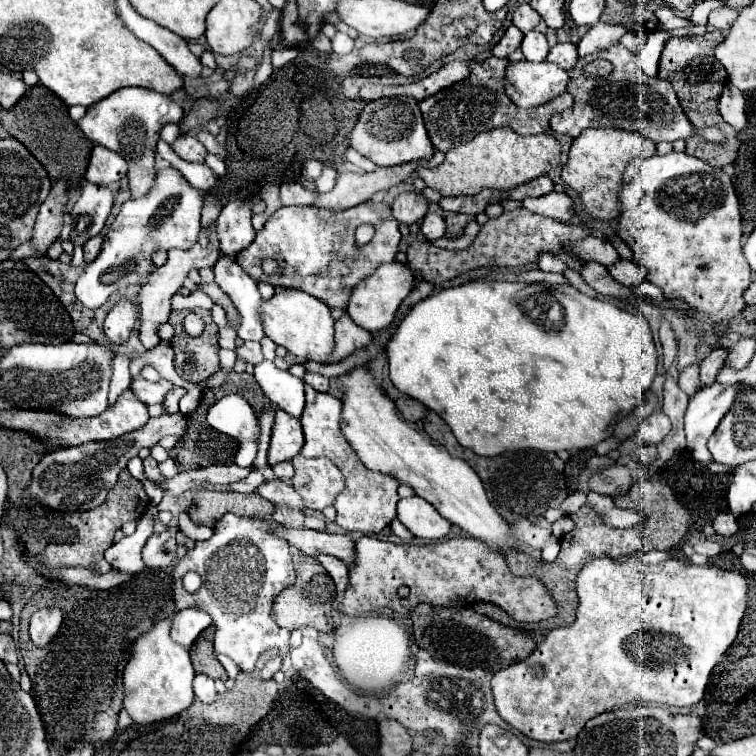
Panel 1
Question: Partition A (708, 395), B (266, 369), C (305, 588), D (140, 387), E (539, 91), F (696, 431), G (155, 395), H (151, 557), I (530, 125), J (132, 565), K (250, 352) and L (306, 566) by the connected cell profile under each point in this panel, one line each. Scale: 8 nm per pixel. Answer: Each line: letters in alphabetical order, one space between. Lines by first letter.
A F
B
C L
D G
E
H
I
J
K

